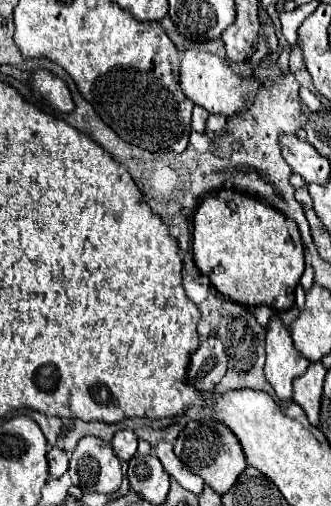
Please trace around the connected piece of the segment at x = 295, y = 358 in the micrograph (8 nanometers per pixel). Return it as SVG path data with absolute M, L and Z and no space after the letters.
M270 317L270 323L266 327L264 373L280 401L286 403L292 399L292 379L302 375L308 365L310 361L294 349L288 327L278 317Z

